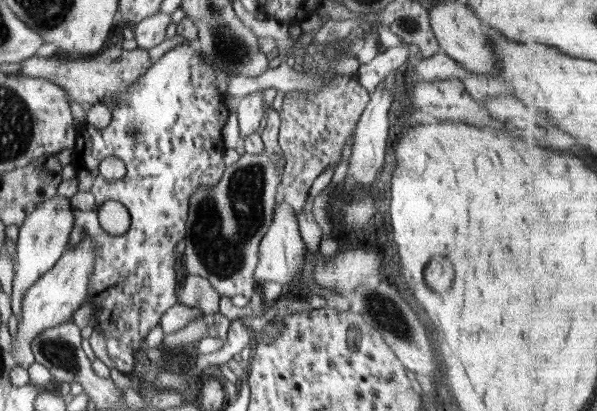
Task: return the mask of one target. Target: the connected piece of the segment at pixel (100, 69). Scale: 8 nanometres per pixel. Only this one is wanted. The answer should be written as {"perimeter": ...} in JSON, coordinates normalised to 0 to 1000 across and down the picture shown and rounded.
{"perimeter":[[[229,114],[228,119],[211,124],[206,119],[206,141],[203,141],[203,122],[199,117],[186,117],[173,131],[152,134],[149,141],[132,141],[132,146],[109,146],[95,131],[87,139],[60,139],[55,136],[32,153],[35,158],[35,178],[52,190],[72,190],[89,200],[95,209],[102,209],[112,236],[122,248],[151,258],[169,251],[183,268],[199,253],[199,229],[206,219],[213,219],[219,204],[231,200],[233,187],[246,178],[246,168],[255,158],[250,124]]]}

